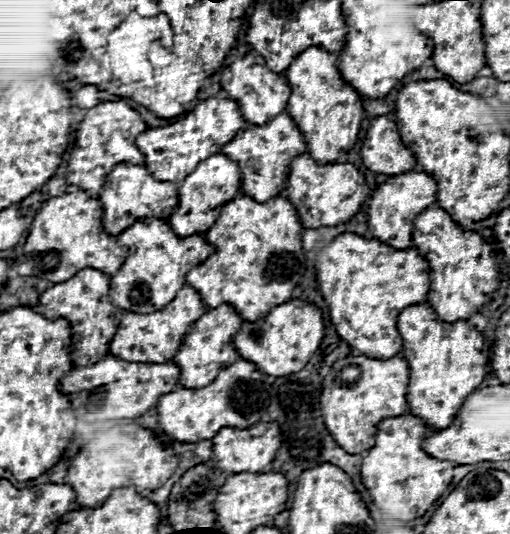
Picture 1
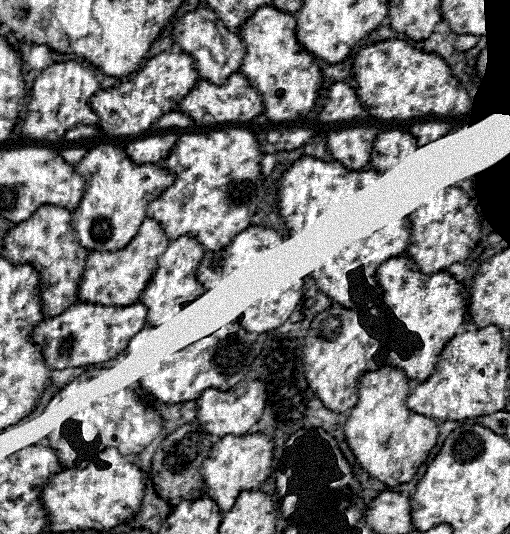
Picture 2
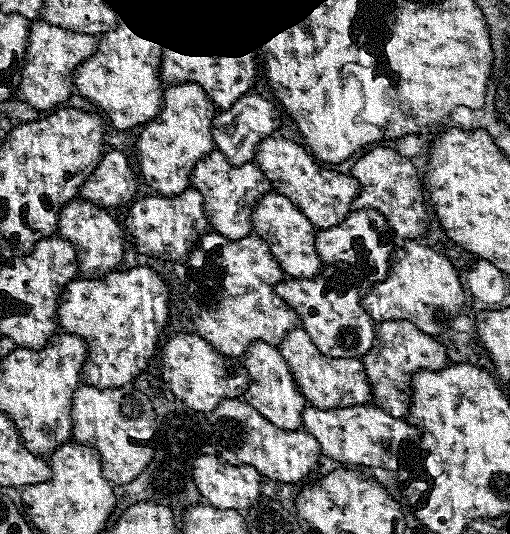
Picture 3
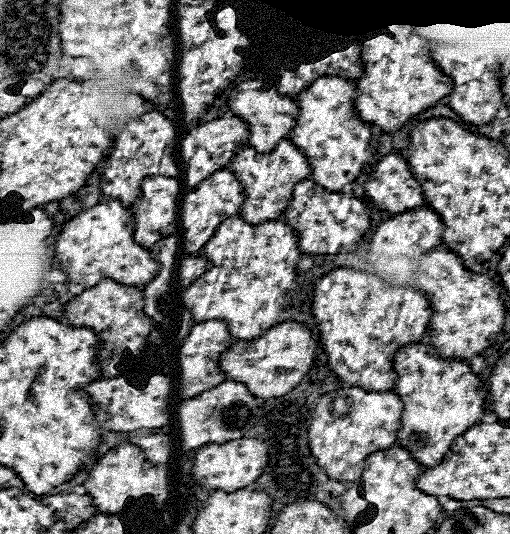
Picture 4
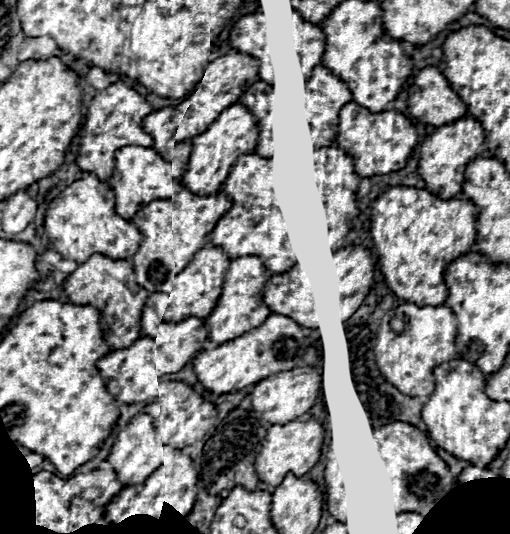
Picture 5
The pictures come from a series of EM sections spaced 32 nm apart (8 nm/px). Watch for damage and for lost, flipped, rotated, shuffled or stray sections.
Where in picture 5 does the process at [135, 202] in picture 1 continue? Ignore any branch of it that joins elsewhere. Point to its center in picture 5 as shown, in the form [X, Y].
[142, 175]

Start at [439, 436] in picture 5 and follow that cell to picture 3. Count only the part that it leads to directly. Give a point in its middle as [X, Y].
[71, 508]

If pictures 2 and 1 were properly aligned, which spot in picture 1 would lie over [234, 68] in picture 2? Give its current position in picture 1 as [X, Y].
[281, 110]

